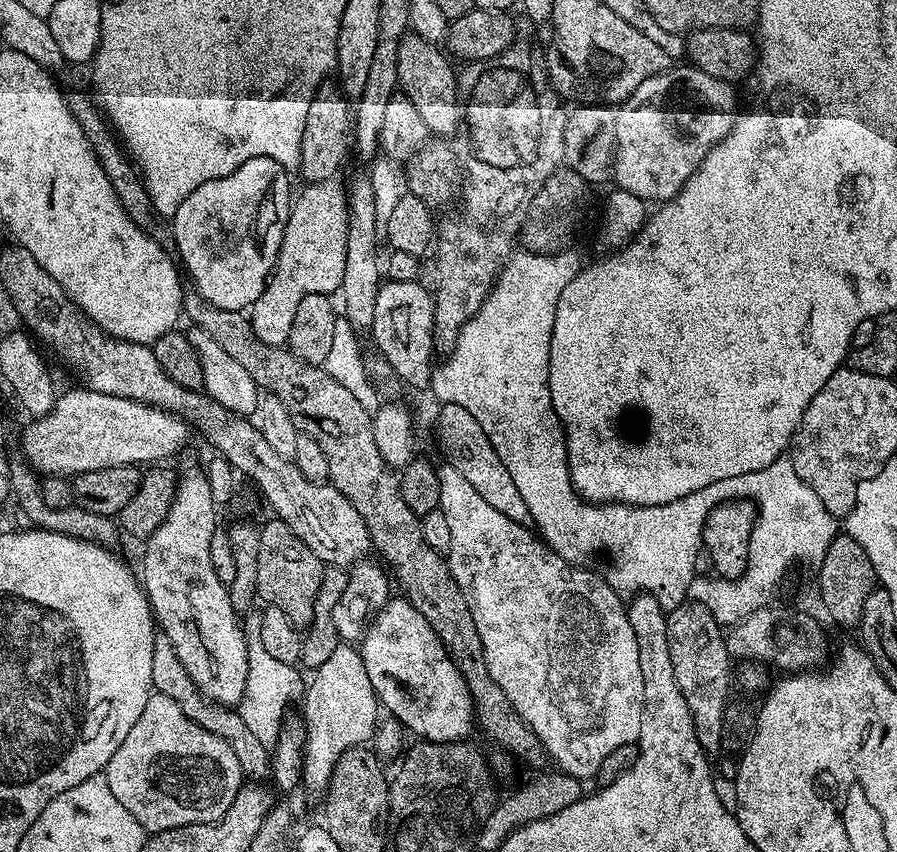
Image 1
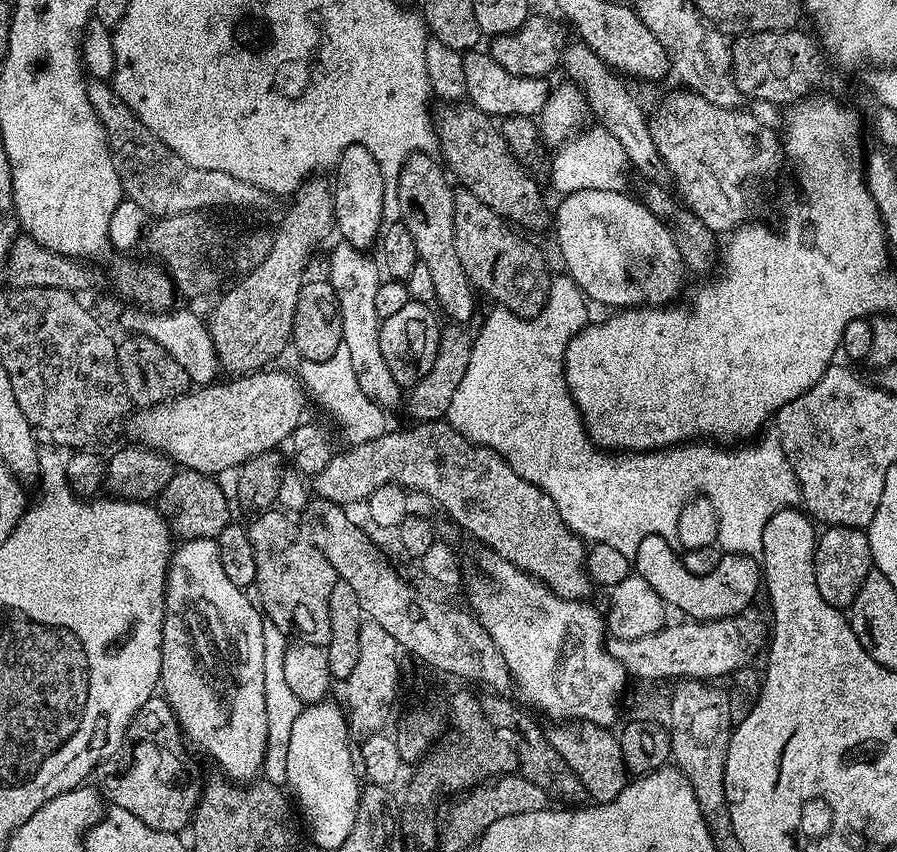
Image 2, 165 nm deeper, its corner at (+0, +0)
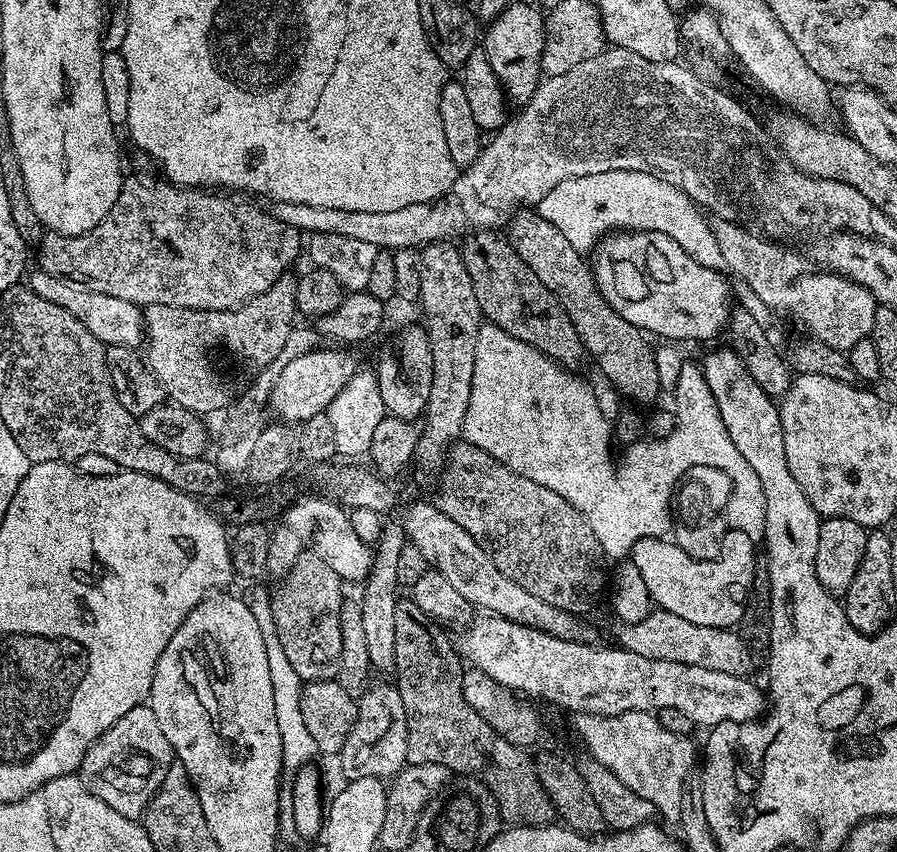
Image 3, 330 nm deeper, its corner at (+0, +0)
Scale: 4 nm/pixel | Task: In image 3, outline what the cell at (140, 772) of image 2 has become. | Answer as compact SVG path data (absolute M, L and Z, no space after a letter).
M142 703L134 706L130 714L122 714L118 722L92 743L82 758L78 775L94 798L102 798L102 802L118 810L118 814L140 818L148 809L148 803L156 797L156 791L164 781L165 765L173 756L174 749L166 734L162 734L154 710Z

